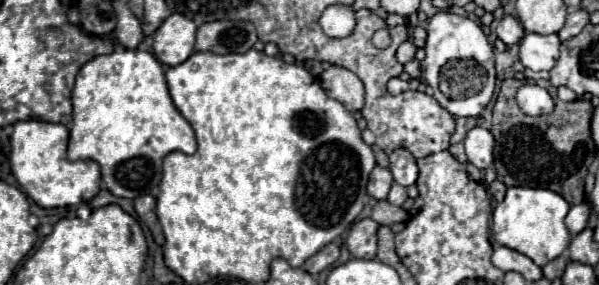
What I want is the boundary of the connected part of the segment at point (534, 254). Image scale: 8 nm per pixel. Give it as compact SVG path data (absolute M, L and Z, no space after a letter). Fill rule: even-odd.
M508 188L506 198L494 208L492 214L492 234L494 240L506 248L512 248L528 256L534 264L546 266L558 258L570 244L570 230L564 224L564 218L570 210L570 204L552 190L534 190L534 188Z

